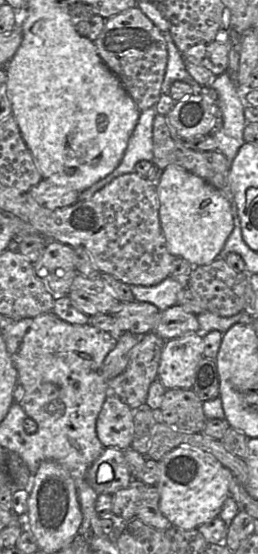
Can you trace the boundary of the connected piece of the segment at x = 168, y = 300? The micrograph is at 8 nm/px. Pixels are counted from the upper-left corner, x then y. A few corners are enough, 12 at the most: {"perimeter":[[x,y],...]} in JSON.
{"perimeter":[[172,276],[152,286],[130,285],[135,301],[161,311],[178,304],[185,287]]}

